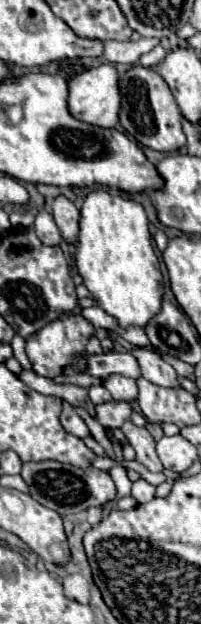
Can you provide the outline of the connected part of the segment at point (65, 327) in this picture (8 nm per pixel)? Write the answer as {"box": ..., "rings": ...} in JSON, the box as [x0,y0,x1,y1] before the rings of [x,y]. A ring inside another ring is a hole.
{"box":[26,313,94,379],"rings":[[[70,313],[64,319],[56,319],[52,323],[48,323],[48,327],[42,327],[40,331],[36,331],[36,335],[30,335],[26,339],[26,355],[32,363],[34,373],[40,377],[48,377],[48,379],[62,375],[66,365],[76,363],[76,359],[80,359],[84,355],[84,347],[92,335],[94,335],[92,323],[88,323],[78,313]]]}

